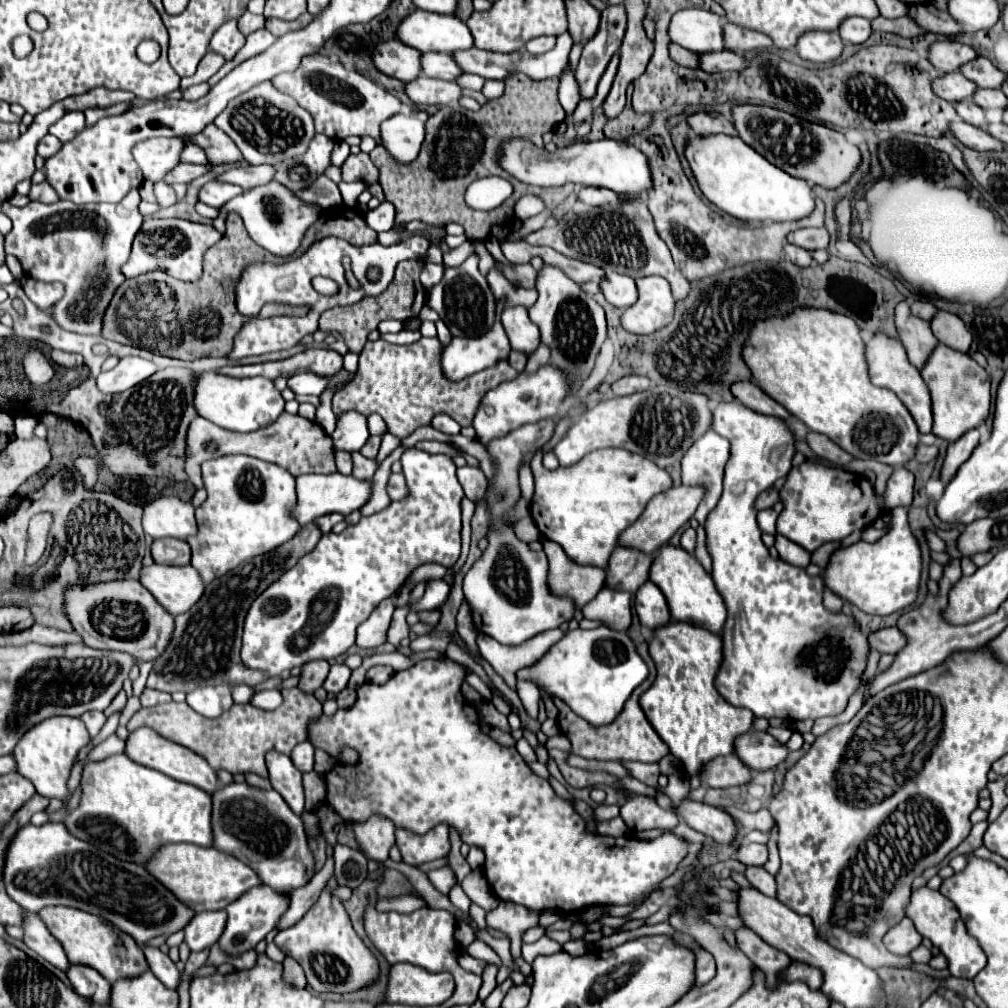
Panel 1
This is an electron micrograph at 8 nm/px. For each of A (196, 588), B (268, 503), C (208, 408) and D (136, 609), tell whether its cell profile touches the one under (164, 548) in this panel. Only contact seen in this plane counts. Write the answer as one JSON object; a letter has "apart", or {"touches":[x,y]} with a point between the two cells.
{"A":{"touches":[171,565]},"B":{"touches":[190,551]},"C":"apart","D":"apart"}

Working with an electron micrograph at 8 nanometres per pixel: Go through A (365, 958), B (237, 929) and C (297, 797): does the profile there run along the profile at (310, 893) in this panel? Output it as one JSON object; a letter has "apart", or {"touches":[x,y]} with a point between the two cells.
{"A":{"touches":[309,907]},"B":{"touches":[285,911]},"C":"apart"}

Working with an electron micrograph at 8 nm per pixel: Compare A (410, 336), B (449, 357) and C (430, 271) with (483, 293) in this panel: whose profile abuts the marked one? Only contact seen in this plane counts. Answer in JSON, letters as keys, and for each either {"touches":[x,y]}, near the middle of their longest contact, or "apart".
{"A":"apart","B":{"touches":[484,332]},"C":{"touches":[440,280]}}

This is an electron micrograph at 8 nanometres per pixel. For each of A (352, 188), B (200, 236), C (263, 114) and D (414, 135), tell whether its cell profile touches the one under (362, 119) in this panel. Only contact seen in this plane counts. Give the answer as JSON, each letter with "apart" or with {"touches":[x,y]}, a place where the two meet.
{"A":"apart","B":"apart","C":{"touches":[297,102]},"D":{"touches":[383,122]}}

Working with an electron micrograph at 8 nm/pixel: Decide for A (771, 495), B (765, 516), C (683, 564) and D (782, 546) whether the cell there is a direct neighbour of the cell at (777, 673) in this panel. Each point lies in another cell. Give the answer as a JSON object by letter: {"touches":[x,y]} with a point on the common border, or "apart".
{"A":{"touches":[758,495]},"B":{"touches":[757,523]},"C":{"touches":[722,601]},"D":{"touches":[791,563]}}

